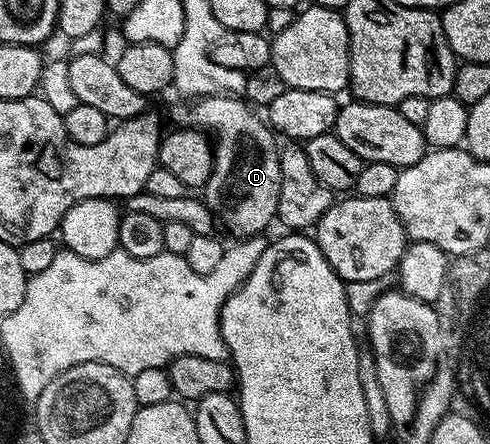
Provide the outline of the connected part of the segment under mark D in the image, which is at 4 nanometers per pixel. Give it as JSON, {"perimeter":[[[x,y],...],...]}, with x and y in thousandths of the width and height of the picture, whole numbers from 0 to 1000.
{"perimeter":[[[441,212],[439,216],[404,221],[400,225],[388,227],[384,234],[369,236],[378,239],[361,239],[353,248],[353,266],[357,273],[361,273],[355,277],[369,288],[392,288],[398,293],[431,297],[433,309],[439,313],[439,336],[435,342],[435,385],[427,390],[422,414],[414,421],[414,453],[422,459],[422,468],[435,484],[439,484],[445,502],[449,502],[453,511],[461,509],[461,514],[478,527],[478,538],[498,541],[518,532],[539,529],[543,525],[541,516],[545,516],[553,505],[559,507],[565,486],[565,471],[569,468],[569,396],[573,394],[573,351],[569,345],[569,327],[565,329],[567,313],[561,309],[559,295],[553,291],[547,273],[543,273],[535,259],[531,266],[531,261],[524,259],[531,255],[527,255],[518,241],[510,239],[508,232],[500,227],[498,218],[492,216]]]}

